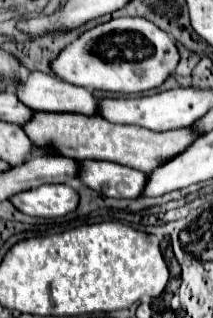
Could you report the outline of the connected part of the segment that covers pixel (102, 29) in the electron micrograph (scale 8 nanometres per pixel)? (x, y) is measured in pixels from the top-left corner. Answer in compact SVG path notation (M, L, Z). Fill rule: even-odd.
M120 17L96 25L72 41L54 61L52 73L62 81L86 87L90 91L142 93L160 87L180 61L178 47L168 33L142 17Z

